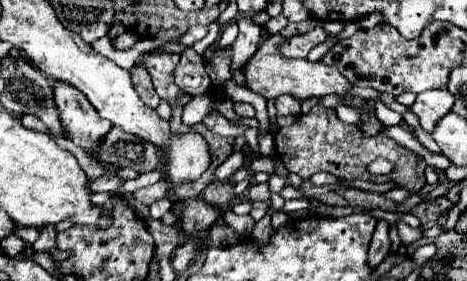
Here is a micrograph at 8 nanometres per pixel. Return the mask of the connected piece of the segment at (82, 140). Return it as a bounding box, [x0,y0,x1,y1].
[53,82,113,160]

